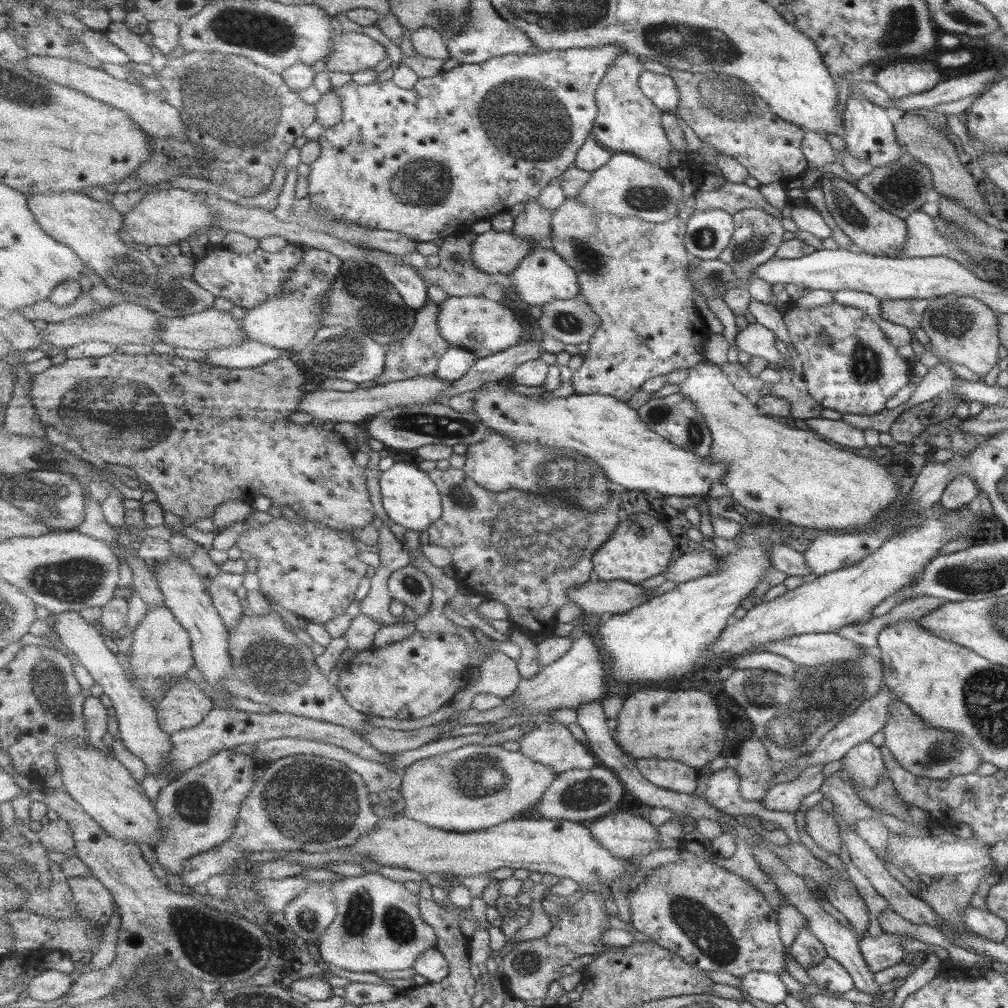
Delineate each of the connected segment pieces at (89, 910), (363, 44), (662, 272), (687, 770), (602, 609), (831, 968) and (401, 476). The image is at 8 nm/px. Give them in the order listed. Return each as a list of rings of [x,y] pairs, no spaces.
[[[96,875],[70,877],[69,883],[81,914],[102,929],[107,926],[119,906],[113,892]]]
[[[348,32],[335,35],[334,53],[326,59],[328,72],[370,71],[388,58],[388,48],[368,34]]]
[[[581,196],[567,197],[566,202],[553,214],[553,234],[552,242],[554,248],[561,253],[566,262],[578,272],[583,288],[582,296],[596,309],[596,312],[603,318],[603,325],[597,331],[597,335],[590,342],[590,350],[584,354],[583,365],[575,372],[573,378],[573,387],[575,394],[600,394],[606,393],[617,396],[620,400],[630,402],[640,390],[643,390],[645,384],[656,378],[672,374],[674,370],[680,368],[692,369],[696,362],[702,360],[702,344],[704,340],[710,336],[710,331],[704,326],[701,314],[696,314],[694,308],[694,299],[699,295],[695,290],[694,283],[690,279],[691,262],[695,257],[694,253],[689,251],[688,245],[685,243],[689,234],[689,223],[681,217],[676,217],[668,222],[650,222],[649,220],[640,219],[638,217],[621,217],[615,214],[605,213],[600,210],[595,211],[581,201]]]
[[[650,757],[637,763],[644,776],[662,788],[684,793],[696,790],[700,771],[685,761]]]
[[[588,581],[569,590],[572,602],[586,613],[601,615],[631,612],[642,604],[650,603],[650,589],[628,581]]]
[[[827,957],[814,967],[808,967],[806,973],[812,984],[832,993],[846,993],[854,989],[853,979],[836,960]]]
[[[398,462],[388,471],[383,472],[380,480],[383,492],[383,504],[396,527],[422,533],[429,531],[445,515],[442,492],[428,472],[420,470],[418,464]]]

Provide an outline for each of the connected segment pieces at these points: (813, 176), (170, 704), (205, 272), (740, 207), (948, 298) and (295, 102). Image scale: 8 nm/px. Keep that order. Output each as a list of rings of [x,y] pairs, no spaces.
[[[804,131],[801,144],[802,152],[807,160],[809,169],[802,180],[801,189],[806,193],[813,191],[814,183],[821,177],[816,170],[825,164],[835,162],[835,150],[825,138],[816,132]]]
[[[185,679],[158,704],[161,727],[171,735],[186,728],[194,728],[215,709],[216,703],[198,684]]]
[[[288,244],[278,252],[268,252],[257,246],[255,251],[249,252],[247,256],[221,245],[207,247],[201,254],[198,252],[193,278],[218,298],[229,298],[237,306],[247,310],[256,308],[274,297],[283,298],[287,291],[287,282],[291,282],[291,275],[305,259],[305,250],[300,244]]]
[[[726,181],[722,187],[712,191],[694,192],[694,211],[702,212],[710,209],[722,209],[736,214],[749,208],[759,208],[769,212],[772,216],[781,217],[781,209],[772,206],[756,188],[746,186],[745,183],[736,184]]]
[[[952,294],[928,299],[921,327],[926,331],[932,348],[942,358],[967,366],[981,381],[999,363],[998,338],[999,315],[989,306],[971,296],[956,297]]]
[[[206,52],[182,53],[181,57],[171,58],[166,68],[157,72],[157,78],[169,92],[165,100],[182,113],[182,120],[185,126],[188,126],[190,142],[202,146],[205,152],[205,160],[197,166],[187,166],[183,170],[184,176],[206,178],[242,196],[257,196],[272,186],[278,166],[296,146],[296,140],[306,136],[308,128],[318,121],[318,107],[308,104],[300,93],[286,82],[282,74],[261,66],[246,56]]]

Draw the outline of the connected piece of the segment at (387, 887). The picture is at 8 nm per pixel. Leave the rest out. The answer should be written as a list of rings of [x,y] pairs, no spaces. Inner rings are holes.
[[[368,872],[338,881],[333,893],[338,905],[338,916],[318,943],[321,950],[319,957],[327,963],[360,973],[406,970],[414,968],[424,952],[438,947],[439,936],[436,929],[422,916],[421,897],[410,892],[404,883],[390,880],[379,873]]]

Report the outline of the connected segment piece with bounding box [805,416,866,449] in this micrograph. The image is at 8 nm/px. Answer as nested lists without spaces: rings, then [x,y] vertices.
[[[820,416],[807,418],[805,422],[821,438],[834,445],[840,444],[840,446],[859,449],[866,446],[863,430],[852,427],[843,420],[831,420]]]

